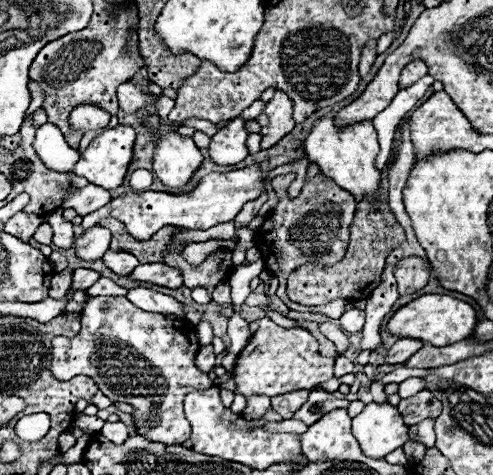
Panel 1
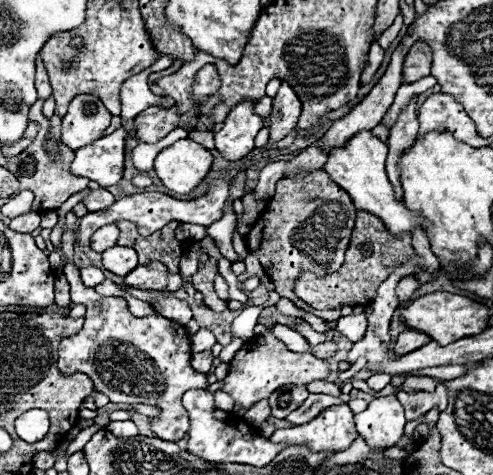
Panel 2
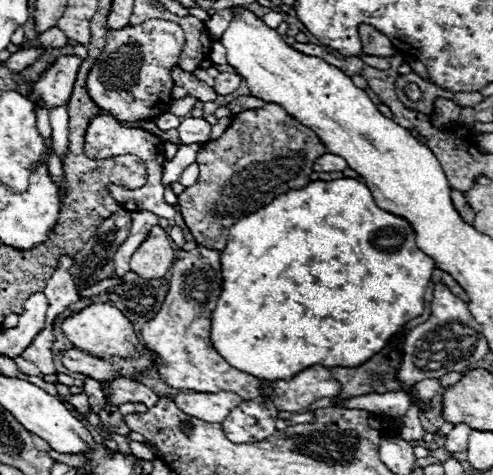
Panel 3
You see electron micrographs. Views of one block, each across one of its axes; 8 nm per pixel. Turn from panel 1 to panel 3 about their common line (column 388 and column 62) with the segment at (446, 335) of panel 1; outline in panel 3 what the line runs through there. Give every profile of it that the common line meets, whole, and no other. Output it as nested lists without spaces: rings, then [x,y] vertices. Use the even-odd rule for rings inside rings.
[[[104,302],[90,304],[86,308],[82,308],[80,312],[66,316],[60,322],[60,328],[62,328],[64,336],[74,346],[78,346],[78,348],[60,350],[60,354],[58,354],[58,360],[70,372],[80,372],[84,376],[90,376],[90,378],[102,382],[102,380],[110,380],[110,378],[118,376],[133,379],[136,374],[151,371],[154,368],[154,354],[140,346],[136,332],[132,330],[132,324],[128,322],[128,318],[110,304],[104,304]],[[92,354],[98,354],[98,358]],[[102,358],[106,358],[108,362]]]

